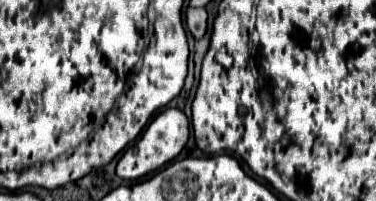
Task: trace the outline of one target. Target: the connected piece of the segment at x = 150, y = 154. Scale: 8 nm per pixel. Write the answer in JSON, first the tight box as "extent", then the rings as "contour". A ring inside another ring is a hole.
{"extent":[117,109,189,179],"contour":[[[165,109],[161,111],[151,123],[149,127],[145,129],[145,133],[139,137],[137,143],[133,143],[119,159],[117,163],[117,175],[121,179],[141,179],[157,169],[161,169],[163,165],[167,165],[169,161],[173,161],[181,149],[187,145],[187,139],[189,139],[189,119],[183,111],[179,109]]]}

